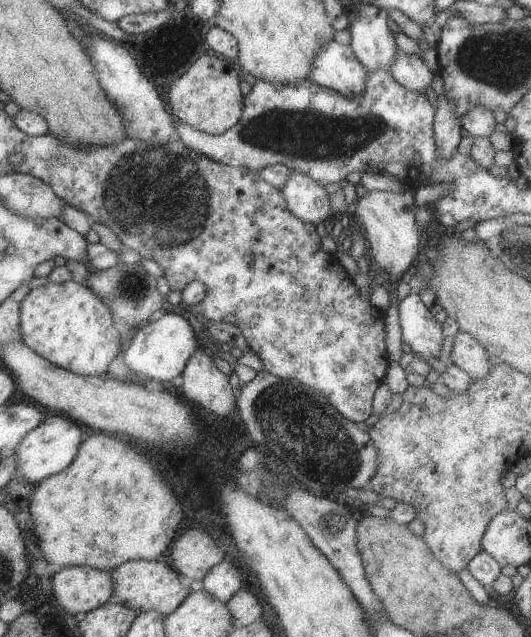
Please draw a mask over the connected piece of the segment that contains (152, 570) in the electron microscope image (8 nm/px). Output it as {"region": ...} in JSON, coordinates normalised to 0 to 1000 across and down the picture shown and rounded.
{"region":[[[237,881],[222,893],[207,896],[207,903],[215,909],[215,943],[234,947],[260,965],[298,959],[316,969],[358,934],[358,925],[350,928],[339,918],[339,900],[331,900],[309,881]]]}

